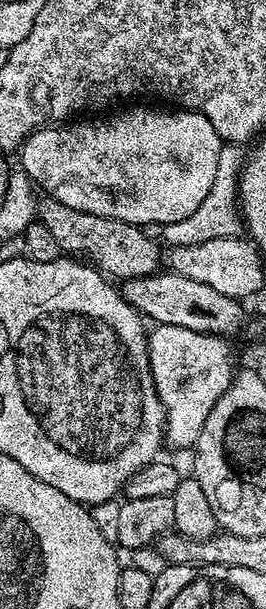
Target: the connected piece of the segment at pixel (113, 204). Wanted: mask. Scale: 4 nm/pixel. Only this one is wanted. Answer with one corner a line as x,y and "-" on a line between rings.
164,110
168,112
124,112
121,116
112,116
109,120
96,120
93,124
72,124
76,122
64,122
59,126
45,126
37,128
22,145
24,152
25,169
30,170
32,183
44,190
50,190
50,194
56,200
62,200
66,206
74,206
74,210
82,210
86,214
98,214
106,218
118,218
122,222
145,225
154,224
163,226
166,224
181,222
187,215
201,206
202,200
210,192
214,183
214,174
217,173
219,152
222,141
219,134
210,126
210,122
202,114
187,110

